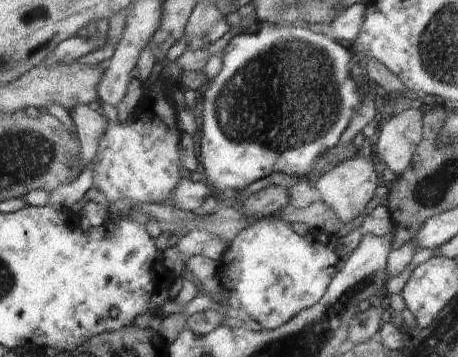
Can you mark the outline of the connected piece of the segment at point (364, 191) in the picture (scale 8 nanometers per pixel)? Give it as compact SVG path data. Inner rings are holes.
M346 159L335 163L312 179L313 187L317 192L317 198L321 201L337 219L351 227L353 219L360 219L363 214L376 201L376 189L380 186L379 175L376 173L375 161L371 159Z

